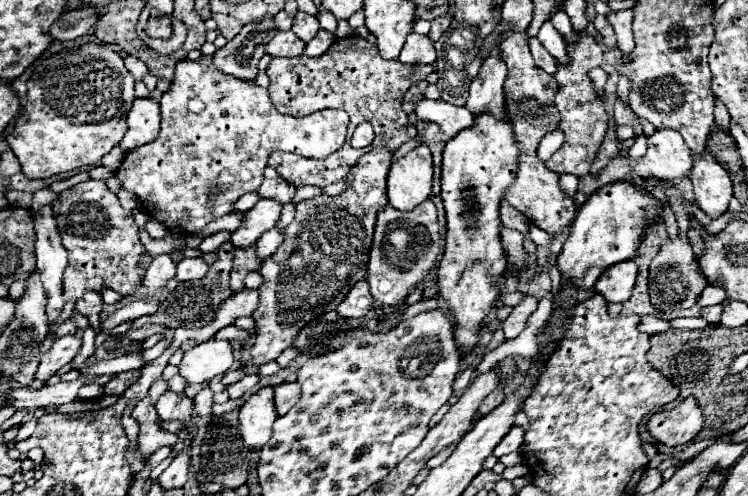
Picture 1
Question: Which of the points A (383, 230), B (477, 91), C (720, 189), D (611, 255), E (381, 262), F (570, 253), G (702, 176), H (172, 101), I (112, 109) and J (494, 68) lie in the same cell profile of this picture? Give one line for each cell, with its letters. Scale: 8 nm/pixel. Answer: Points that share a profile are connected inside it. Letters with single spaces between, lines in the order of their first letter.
A E
B J
C G
D F
H
I

